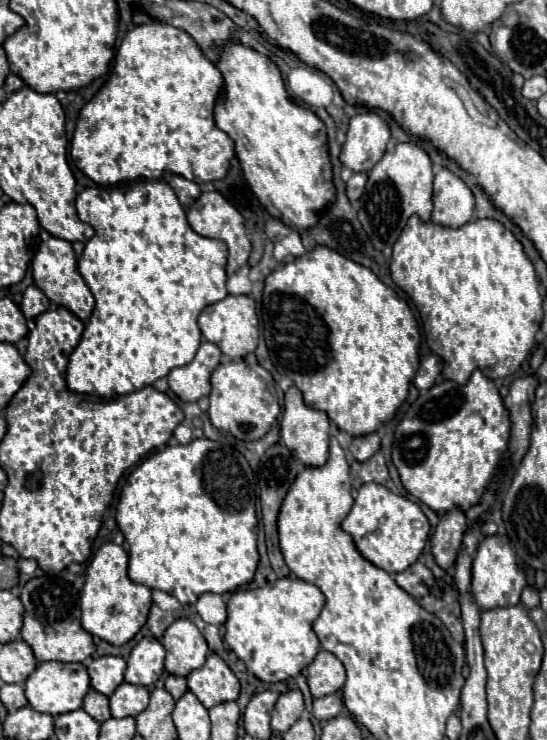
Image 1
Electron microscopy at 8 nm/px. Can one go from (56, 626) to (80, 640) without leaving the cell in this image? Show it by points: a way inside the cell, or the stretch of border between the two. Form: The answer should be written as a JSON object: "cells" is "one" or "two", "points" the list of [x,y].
{"cells":"one","points":[[69,635]]}

